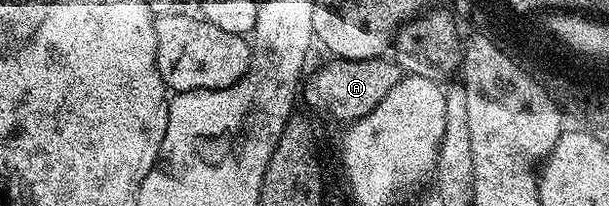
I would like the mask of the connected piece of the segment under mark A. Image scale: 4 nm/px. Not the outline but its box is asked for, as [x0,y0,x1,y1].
[306,57,402,123]

